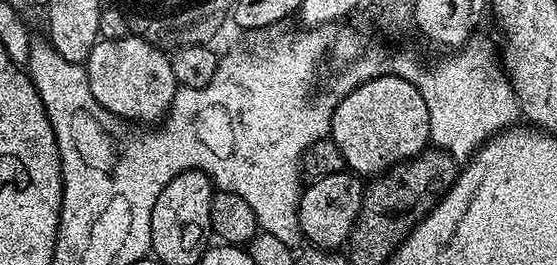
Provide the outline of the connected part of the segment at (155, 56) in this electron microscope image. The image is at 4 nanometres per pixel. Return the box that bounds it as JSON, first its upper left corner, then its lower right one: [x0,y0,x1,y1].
[83,36,179,124]

